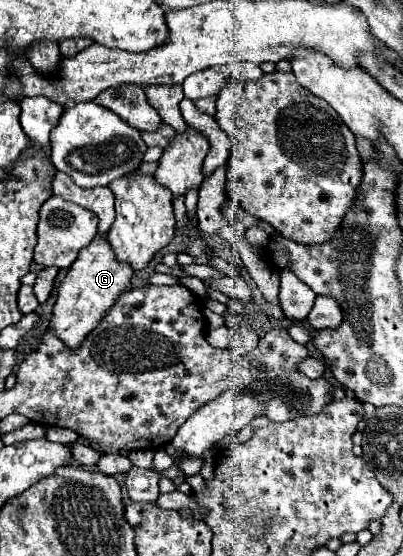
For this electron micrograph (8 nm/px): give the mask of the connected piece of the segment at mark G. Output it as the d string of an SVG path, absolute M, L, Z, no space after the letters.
M93 238L89 246L85 246L73 266L69 268L61 288L57 292L57 302L53 306L51 332L71 350L77 350L85 336L101 322L101 318L115 306L115 300L131 288L131 266L115 260L115 254L107 242L107 238Z

